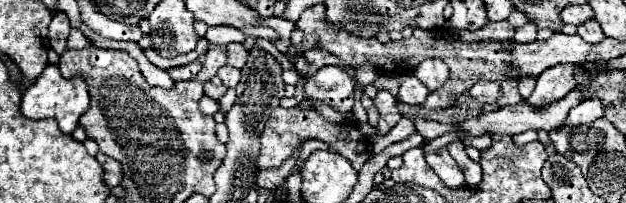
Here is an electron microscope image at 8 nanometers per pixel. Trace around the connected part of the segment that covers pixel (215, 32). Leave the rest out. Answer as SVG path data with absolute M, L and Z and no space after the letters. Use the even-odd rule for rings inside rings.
M212 26L206 32L206 42L212 46L226 46L230 42L244 42L244 34L240 34L240 30L232 30L230 26Z

